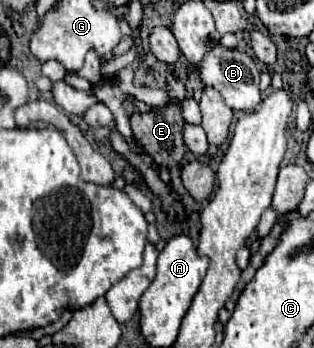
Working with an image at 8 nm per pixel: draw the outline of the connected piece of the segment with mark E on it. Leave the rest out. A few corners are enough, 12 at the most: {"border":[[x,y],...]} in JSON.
{"border":[[168,71],[172,105],[132,113],[134,137],[166,169],[176,167],[182,141],[184,81]]}

